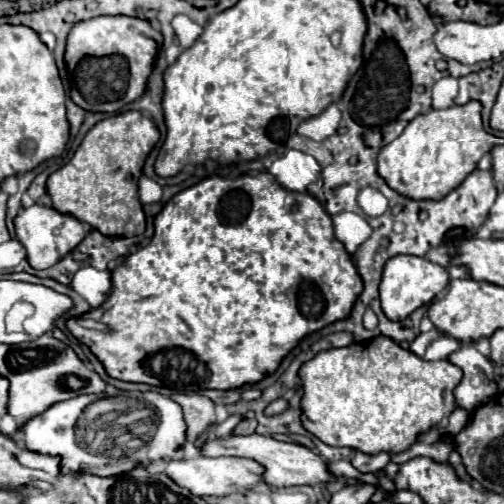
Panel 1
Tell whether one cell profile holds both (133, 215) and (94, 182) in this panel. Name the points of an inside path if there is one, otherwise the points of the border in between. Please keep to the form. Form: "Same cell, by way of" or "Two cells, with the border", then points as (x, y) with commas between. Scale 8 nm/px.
Same cell, by way of (108, 210)

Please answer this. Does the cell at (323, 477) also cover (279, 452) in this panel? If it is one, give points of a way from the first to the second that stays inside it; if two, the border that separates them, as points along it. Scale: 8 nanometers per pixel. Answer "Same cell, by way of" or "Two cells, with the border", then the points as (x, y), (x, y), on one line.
Same cell, by way of (299, 467)

